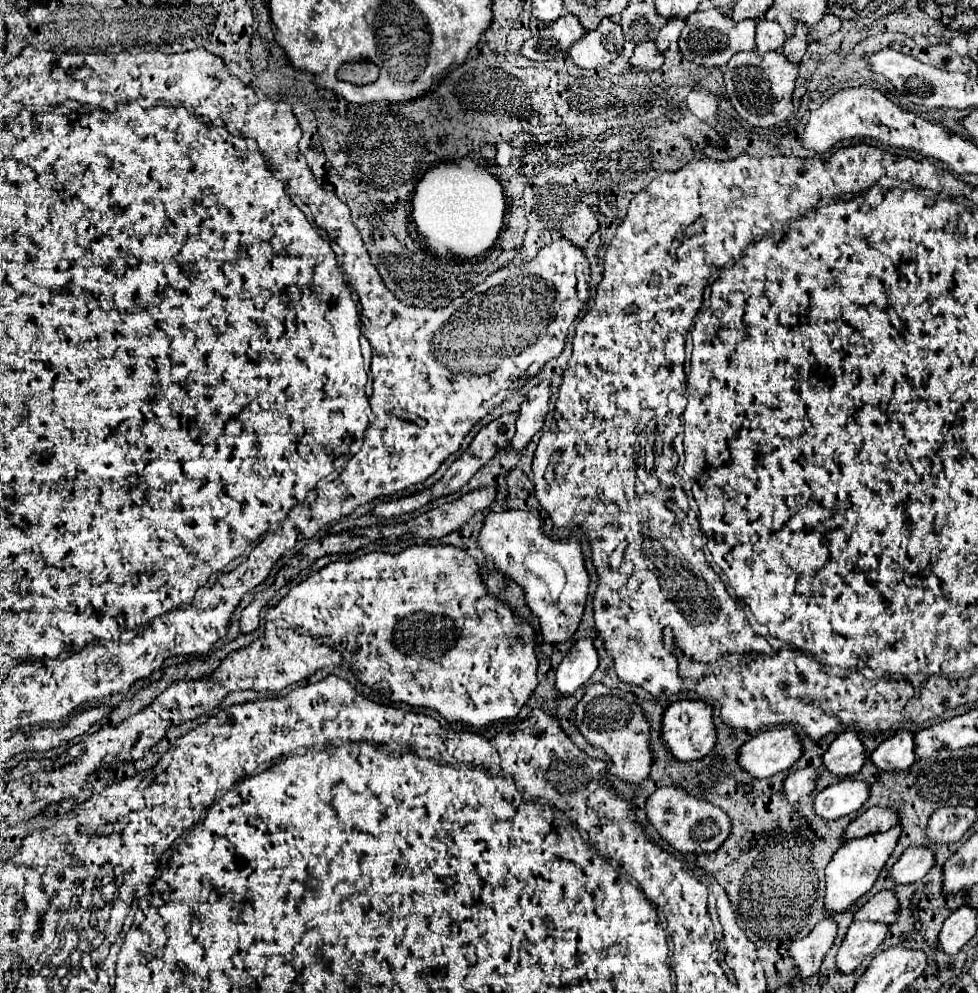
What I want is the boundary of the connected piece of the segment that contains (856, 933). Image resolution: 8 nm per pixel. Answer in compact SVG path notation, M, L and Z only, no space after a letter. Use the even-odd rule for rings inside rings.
M853 922L839 946L835 964L837 972L841 974L853 974L855 968L869 956L873 954L879 944L883 942L887 934L885 924L875 924L875 922Z

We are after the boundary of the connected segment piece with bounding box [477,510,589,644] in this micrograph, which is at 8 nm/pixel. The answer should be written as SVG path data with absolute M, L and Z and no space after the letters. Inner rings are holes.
M505 510L489 512L485 516L477 544L481 552L493 560L497 570L523 588L527 608L539 618L543 640L547 644L571 640L581 622L589 586L589 576L577 538L571 536L569 540L551 540L543 536L541 520L531 512Z

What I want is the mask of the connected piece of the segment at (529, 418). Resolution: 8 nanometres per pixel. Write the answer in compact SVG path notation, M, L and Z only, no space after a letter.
M541 382L539 386L531 388L527 400L519 408L519 418L517 418L517 432L511 442L511 450L521 452L535 432L543 428L545 416L547 416L547 402L549 402L549 384Z

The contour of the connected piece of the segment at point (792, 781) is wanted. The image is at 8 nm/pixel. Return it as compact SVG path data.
M801 768L791 772L783 780L783 794L789 804L797 804L803 796L813 794L817 784L817 772L813 768Z

